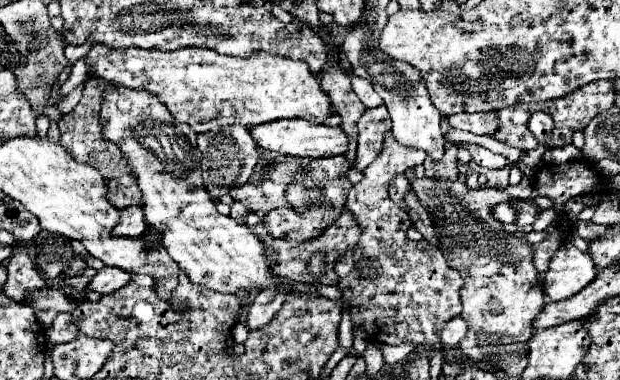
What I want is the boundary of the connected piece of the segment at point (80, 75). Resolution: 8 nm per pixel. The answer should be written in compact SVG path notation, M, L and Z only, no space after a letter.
M81 59L81 61L77 61L77 63L73 65L73 71L71 71L69 81L61 87L61 95L67 97L71 91L75 91L75 89L77 89L79 85L83 85L87 79L89 79L89 75L87 75L87 71L85 71L85 61Z

